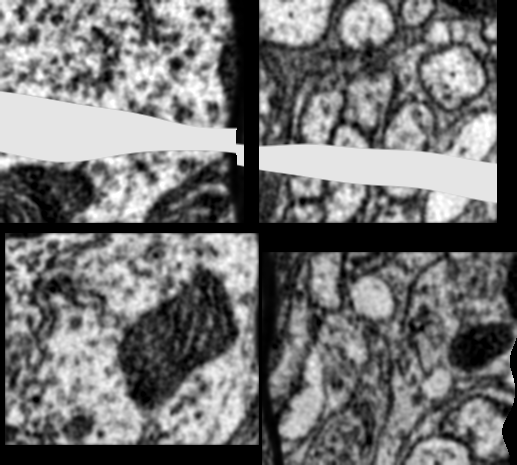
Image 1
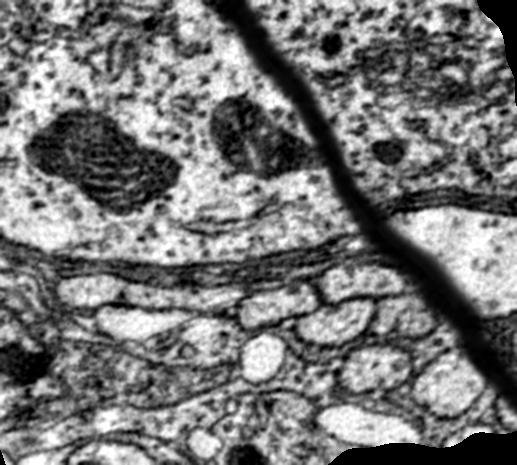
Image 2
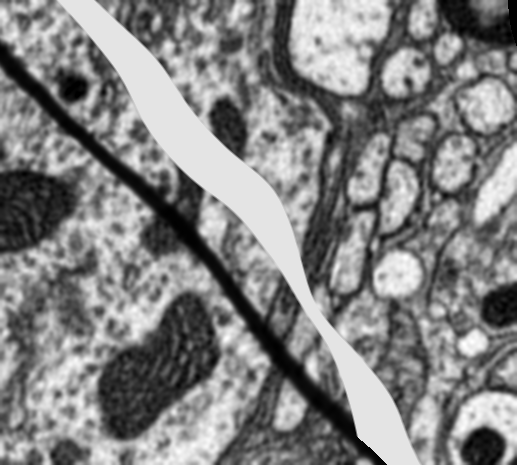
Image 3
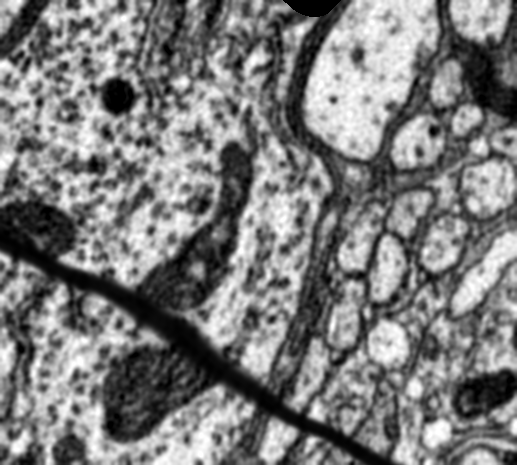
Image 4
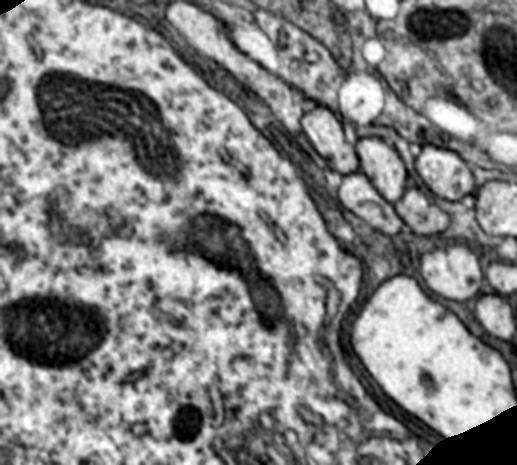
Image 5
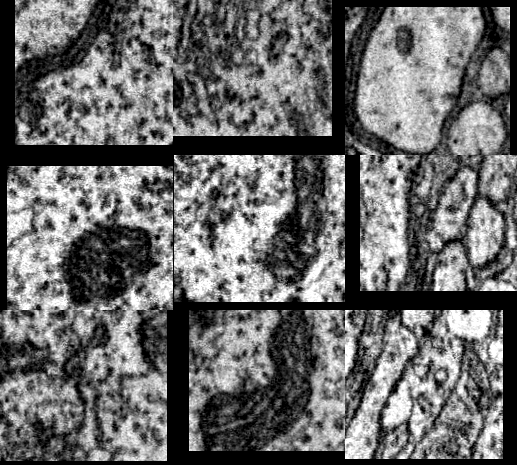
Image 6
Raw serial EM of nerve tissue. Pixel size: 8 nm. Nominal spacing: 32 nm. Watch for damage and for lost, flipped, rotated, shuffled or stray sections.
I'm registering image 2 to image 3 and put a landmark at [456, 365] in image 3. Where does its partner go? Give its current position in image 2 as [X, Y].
[176, 433]

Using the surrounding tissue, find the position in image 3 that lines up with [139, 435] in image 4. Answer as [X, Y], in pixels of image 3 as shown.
[137, 434]

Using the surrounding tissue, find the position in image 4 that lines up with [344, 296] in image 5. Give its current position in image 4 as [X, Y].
[310, 158]

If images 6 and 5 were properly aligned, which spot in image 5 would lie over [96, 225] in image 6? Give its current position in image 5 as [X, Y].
[59, 369]

